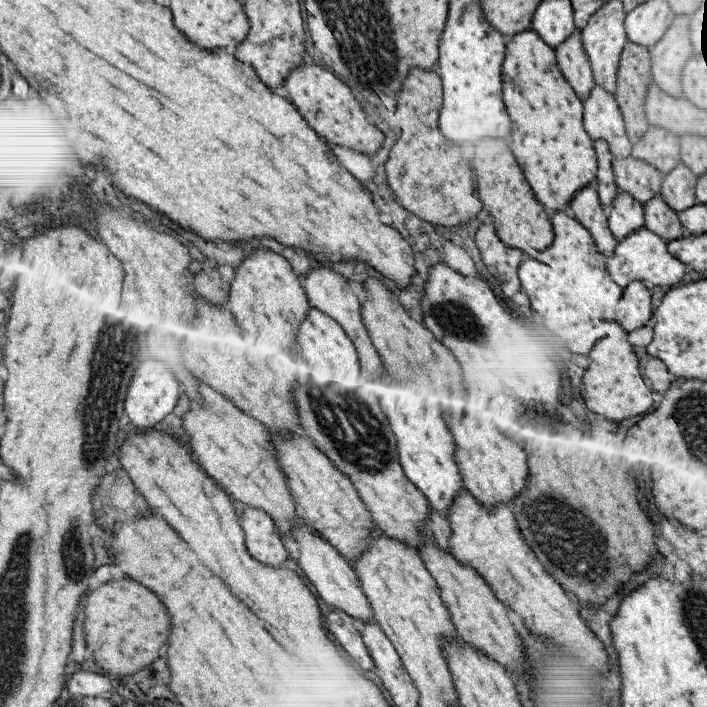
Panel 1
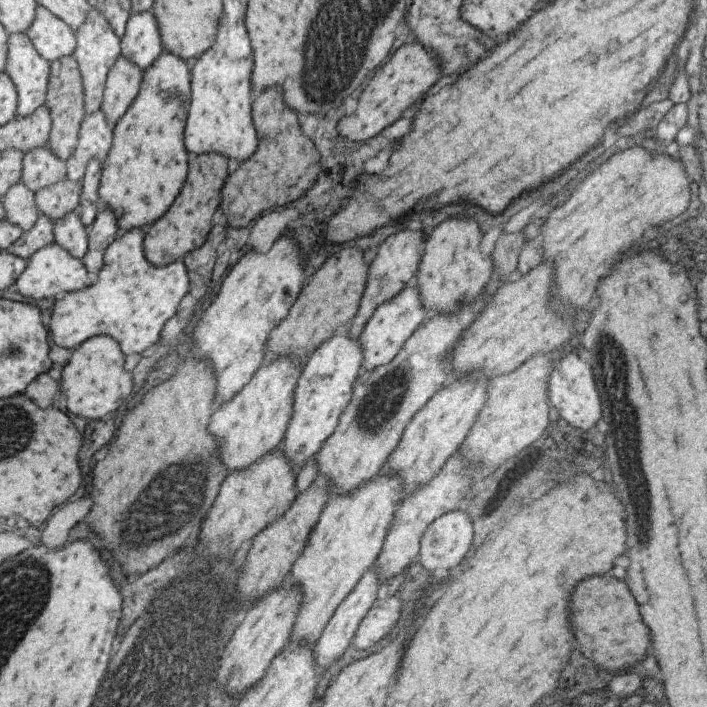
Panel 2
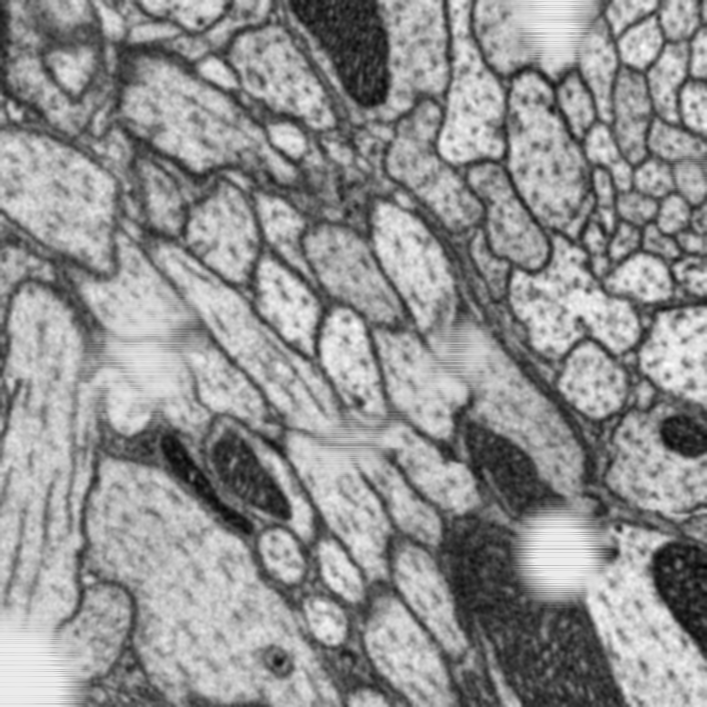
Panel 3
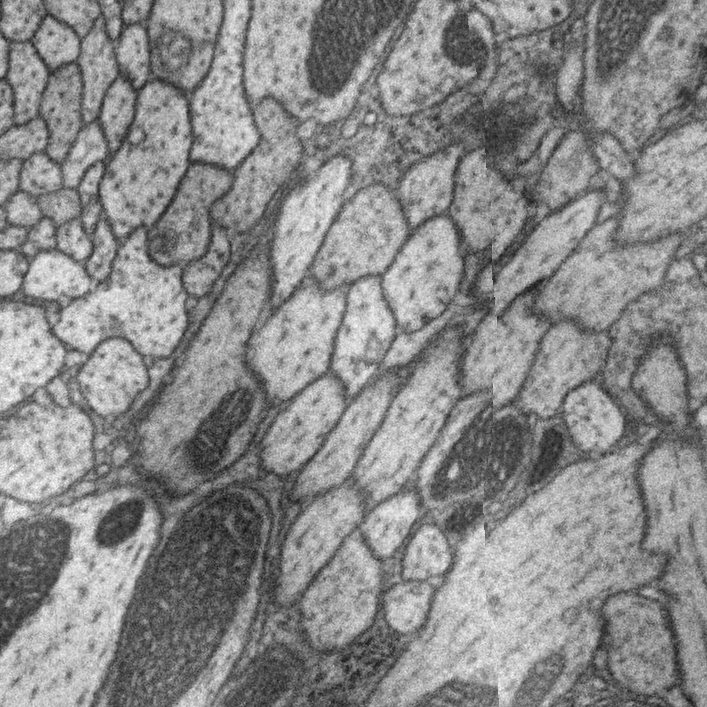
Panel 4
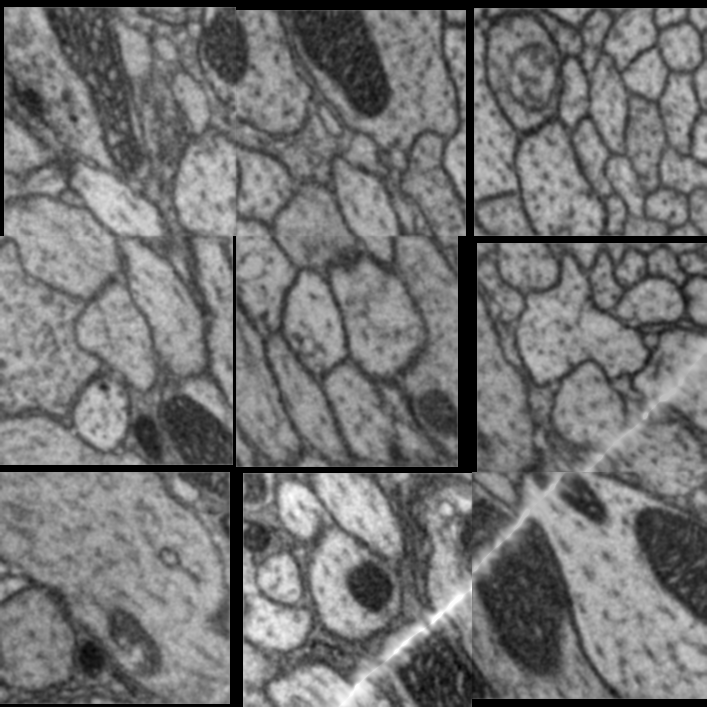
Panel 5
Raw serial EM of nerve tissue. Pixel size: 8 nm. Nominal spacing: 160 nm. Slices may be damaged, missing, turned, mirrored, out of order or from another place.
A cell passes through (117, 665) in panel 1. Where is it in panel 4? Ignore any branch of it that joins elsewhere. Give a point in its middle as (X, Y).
(642, 660)

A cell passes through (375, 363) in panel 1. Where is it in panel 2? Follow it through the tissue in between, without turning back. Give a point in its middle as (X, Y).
(399, 257)

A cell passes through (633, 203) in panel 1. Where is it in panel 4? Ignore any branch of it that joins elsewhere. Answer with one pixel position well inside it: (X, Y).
(72, 240)

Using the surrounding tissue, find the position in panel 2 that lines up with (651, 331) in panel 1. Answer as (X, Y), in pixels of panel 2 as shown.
(44, 339)

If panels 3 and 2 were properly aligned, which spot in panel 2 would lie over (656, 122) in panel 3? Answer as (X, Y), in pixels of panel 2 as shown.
(40, 124)

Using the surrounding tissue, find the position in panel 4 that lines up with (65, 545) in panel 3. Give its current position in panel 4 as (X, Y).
(651, 553)

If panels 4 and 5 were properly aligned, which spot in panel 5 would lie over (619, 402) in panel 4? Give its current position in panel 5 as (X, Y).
(79, 390)

